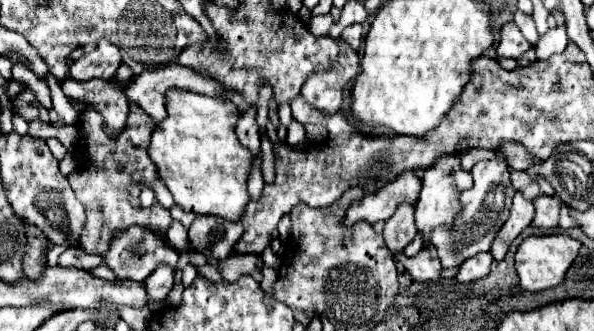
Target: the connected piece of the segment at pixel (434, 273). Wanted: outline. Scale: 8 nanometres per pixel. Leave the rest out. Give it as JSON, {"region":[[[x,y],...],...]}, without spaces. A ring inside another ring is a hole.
{"region":[[[427,244],[419,250],[417,256],[413,258],[407,258],[403,256],[401,258],[405,270],[413,276],[413,280],[417,282],[427,282],[427,280],[437,280],[439,274],[441,274],[441,264],[439,264],[439,258],[437,258],[437,252],[435,252],[435,246],[433,244]]]}

